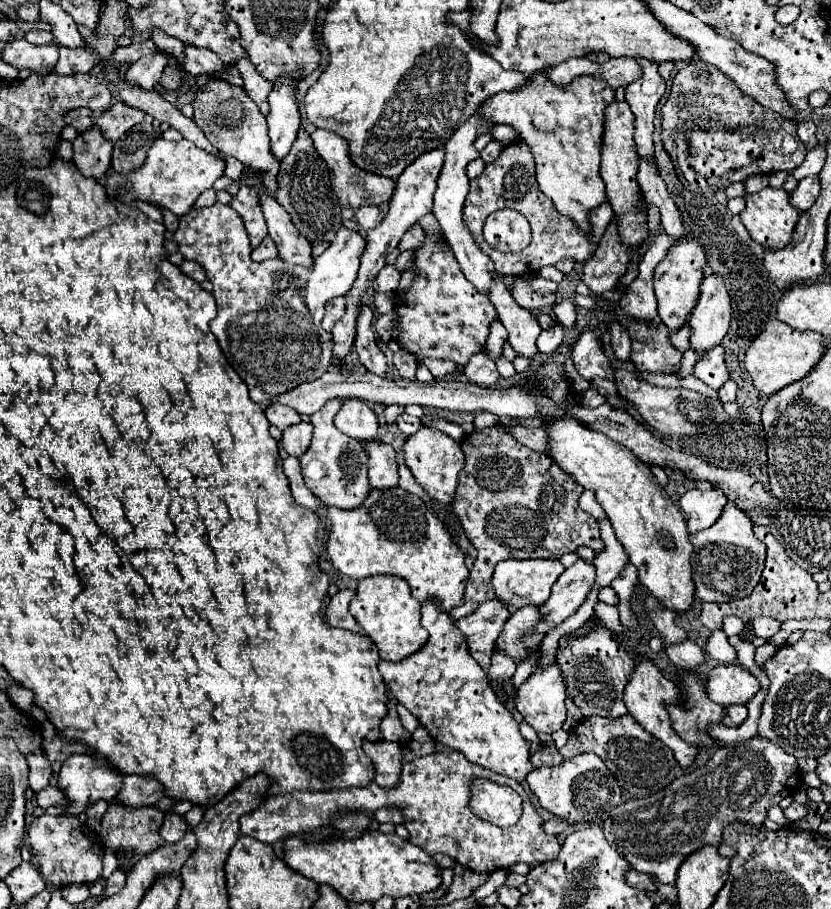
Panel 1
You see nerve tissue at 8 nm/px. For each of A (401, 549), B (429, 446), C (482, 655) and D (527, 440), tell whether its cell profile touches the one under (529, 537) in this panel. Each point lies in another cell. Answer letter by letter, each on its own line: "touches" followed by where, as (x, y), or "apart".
A: touches (464, 590)
B: touches (457, 479)
C: touches (476, 608)
D: touches (520, 442)

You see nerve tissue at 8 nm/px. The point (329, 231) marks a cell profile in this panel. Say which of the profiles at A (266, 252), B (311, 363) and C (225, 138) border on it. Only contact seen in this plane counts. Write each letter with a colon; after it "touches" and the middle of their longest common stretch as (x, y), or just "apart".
A: apart
B: touches (334, 235)
C: touches (276, 178)

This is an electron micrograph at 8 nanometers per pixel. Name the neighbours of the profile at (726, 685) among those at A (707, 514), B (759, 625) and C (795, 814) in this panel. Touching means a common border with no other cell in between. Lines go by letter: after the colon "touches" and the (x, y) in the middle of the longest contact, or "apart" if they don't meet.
A: apart
B: apart
C: apart

